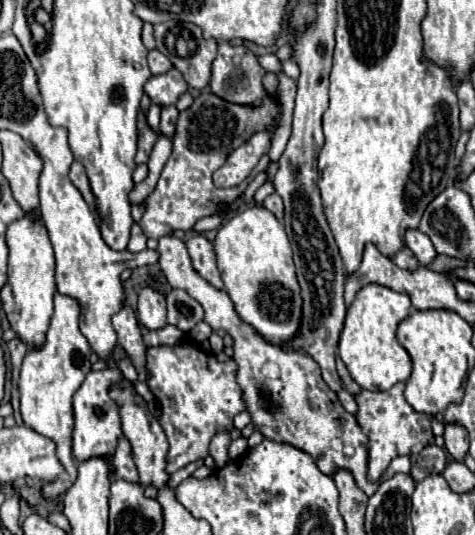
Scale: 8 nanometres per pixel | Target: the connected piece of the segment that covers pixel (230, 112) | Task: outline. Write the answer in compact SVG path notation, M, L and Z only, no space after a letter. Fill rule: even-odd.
M201 92L187 110L179 112L175 136L171 138L173 152L167 164L163 166L155 190L143 200L145 212L139 222L143 234L147 238L157 240L175 230L191 230L199 218L211 216L227 208L227 204L231 204L235 198L239 198L245 192L247 184L267 168L269 164L267 154L261 158L261 164L255 168L255 172L251 172L251 176L243 180L243 184L239 186L227 190L215 188L211 176L217 168L225 164L229 152L239 148L255 132L273 128L277 114L279 114L279 102L273 96L265 96L259 106L247 106L247 104L231 104L215 96L213 92Z

